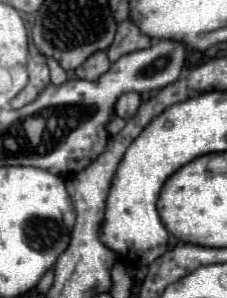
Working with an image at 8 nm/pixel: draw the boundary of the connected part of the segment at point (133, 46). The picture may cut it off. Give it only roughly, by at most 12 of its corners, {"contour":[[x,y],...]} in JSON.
{"contour":[[131,21],[117,27],[107,55],[115,63],[121,55],[145,49],[151,39]]}

